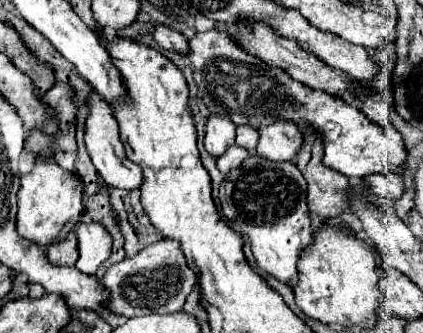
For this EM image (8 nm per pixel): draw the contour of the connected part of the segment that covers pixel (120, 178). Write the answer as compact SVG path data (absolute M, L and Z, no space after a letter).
M97 92L91 94L91 112L89 112L87 122L85 122L85 144L87 144L87 152L93 160L99 176L103 178L103 182L107 186L121 188L121 190L139 190L141 188L143 172L141 172L141 168L137 168L133 162L127 160L127 156L123 152L123 144L119 140L117 122L113 120L111 108L107 106L105 100L99 98Z

